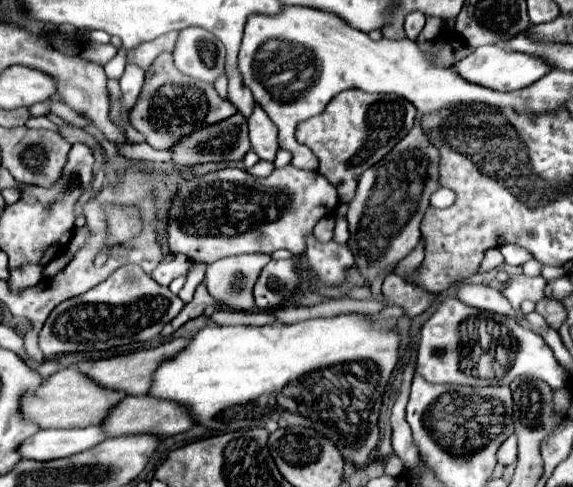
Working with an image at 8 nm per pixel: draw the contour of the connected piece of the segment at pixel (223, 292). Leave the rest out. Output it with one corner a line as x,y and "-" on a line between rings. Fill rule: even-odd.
270,255
224,257
208,265
204,285
208,293
212,293
218,307
228,307
234,311
252,311
252,289
268,261

